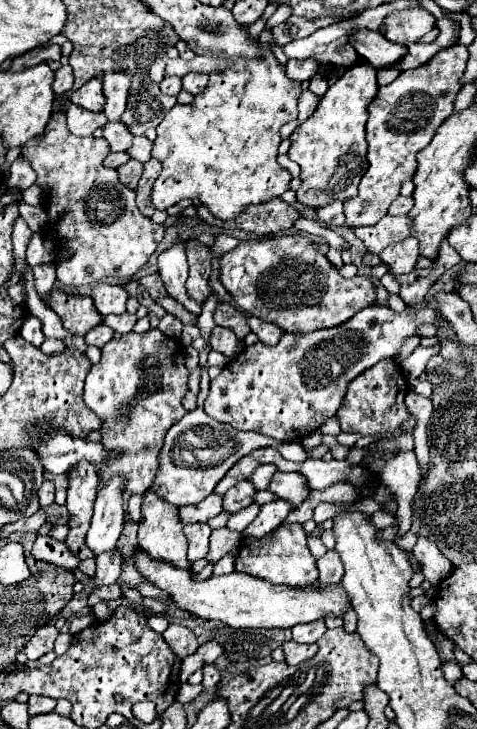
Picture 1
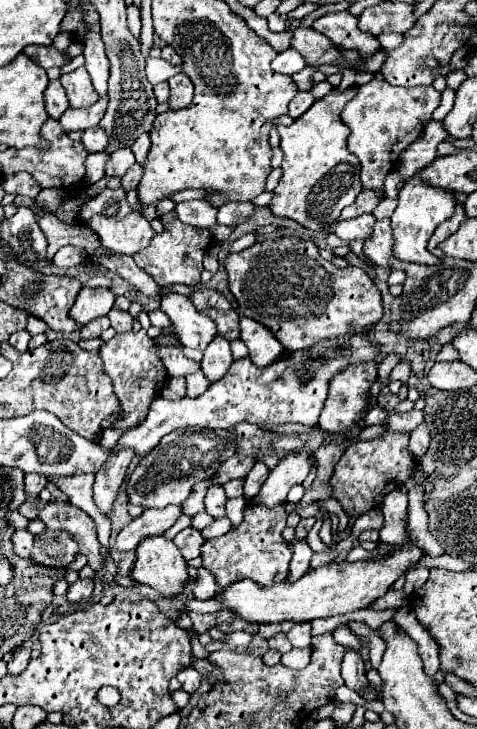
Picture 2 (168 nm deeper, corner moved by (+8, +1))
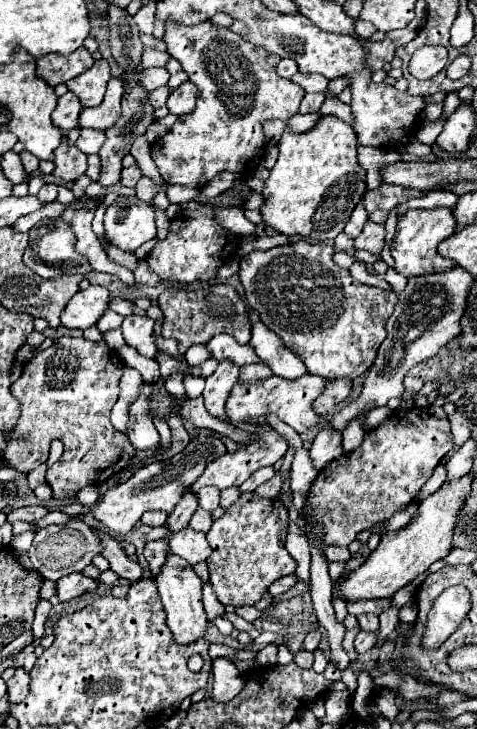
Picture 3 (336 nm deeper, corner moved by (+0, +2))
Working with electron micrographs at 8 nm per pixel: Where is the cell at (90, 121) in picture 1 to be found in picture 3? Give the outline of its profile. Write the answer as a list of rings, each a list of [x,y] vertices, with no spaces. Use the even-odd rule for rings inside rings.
[[[110,79],[104,101],[98,107],[82,109],[80,127],[106,131],[108,127],[116,125],[116,121],[120,119],[120,111],[122,111],[120,103],[122,103],[122,79]]]

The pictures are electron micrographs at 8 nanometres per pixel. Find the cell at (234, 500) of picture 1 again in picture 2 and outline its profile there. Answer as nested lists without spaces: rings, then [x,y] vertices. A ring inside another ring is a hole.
[[[210,486],[208,488],[208,494],[206,494],[206,512],[214,518],[222,518],[224,516],[224,504],[226,504],[226,494],[224,494],[224,488],[222,486]]]

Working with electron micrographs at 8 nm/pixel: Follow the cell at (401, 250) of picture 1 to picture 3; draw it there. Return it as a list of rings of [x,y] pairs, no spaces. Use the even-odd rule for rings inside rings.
[[[366,221],[364,225],[364,231],[354,239],[354,247],[356,249],[368,249],[370,253],[380,253],[382,247],[384,247],[384,225],[378,225],[378,223],[372,223],[372,221]]]

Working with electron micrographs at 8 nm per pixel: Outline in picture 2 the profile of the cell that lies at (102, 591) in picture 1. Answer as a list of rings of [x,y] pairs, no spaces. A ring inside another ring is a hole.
[[[78,580],[76,584],[70,584],[68,600],[70,602],[84,602],[90,600],[94,592],[94,580]]]

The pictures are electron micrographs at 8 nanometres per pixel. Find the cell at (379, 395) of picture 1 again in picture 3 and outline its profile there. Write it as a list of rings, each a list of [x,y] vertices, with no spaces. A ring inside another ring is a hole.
[[[336,379],[336,381],[328,381],[328,385],[324,387],[324,393],[312,403],[312,409],[316,415],[328,415],[338,403],[342,403],[344,399],[348,399],[352,387],[352,383],[348,379]]]

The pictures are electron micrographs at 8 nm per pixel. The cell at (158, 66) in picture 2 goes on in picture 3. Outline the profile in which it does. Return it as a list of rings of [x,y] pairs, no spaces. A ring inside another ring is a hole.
[[[150,67],[150,69],[144,69],[142,75],[140,75],[140,85],[146,89],[146,91],[152,91],[152,89],[158,89],[158,87],[164,87],[168,83],[168,77],[170,73],[164,69],[164,67]]]

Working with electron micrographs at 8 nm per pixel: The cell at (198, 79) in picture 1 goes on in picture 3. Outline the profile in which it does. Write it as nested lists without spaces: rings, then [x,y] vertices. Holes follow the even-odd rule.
[[[186,81],[176,91],[172,91],[168,97],[168,103],[166,103],[168,111],[174,115],[192,113],[194,105],[196,105],[196,85],[192,81]]]

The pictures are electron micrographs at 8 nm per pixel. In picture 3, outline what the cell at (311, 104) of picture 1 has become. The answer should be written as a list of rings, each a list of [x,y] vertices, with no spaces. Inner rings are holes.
[[[314,93],[314,95],[306,95],[300,103],[298,113],[316,113],[324,103],[324,95],[322,93]]]

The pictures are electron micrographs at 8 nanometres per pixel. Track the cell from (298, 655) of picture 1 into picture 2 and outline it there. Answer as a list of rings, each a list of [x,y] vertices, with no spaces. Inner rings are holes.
[[[292,648],[290,652],[286,652],[286,654],[282,654],[282,664],[284,666],[288,666],[288,668],[304,668],[304,666],[308,666],[308,662],[310,662],[310,648]]]

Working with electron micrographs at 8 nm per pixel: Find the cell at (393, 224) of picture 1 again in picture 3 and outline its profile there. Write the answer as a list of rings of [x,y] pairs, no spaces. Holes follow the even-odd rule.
[[[358,203],[356,205],[356,209],[352,211],[352,215],[350,215],[350,219],[348,219],[348,223],[346,223],[346,227],[344,227],[344,233],[346,235],[350,235],[352,239],[362,231],[362,227],[364,227],[364,223],[368,221],[368,213],[366,213],[366,209],[362,207],[362,203]]]

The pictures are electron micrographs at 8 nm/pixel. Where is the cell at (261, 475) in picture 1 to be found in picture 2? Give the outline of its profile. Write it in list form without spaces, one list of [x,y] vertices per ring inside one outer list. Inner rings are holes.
[[[236,478],[236,480],[230,480],[224,484],[224,490],[228,494],[228,498],[238,498],[242,496],[242,490],[244,490],[244,478]]]

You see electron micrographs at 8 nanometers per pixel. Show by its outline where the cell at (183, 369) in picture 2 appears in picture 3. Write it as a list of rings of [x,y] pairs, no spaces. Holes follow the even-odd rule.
[[[128,315],[120,329],[124,333],[126,345],[134,347],[140,355],[154,359],[156,345],[154,345],[154,339],[152,339],[152,327],[154,327],[154,319]]]

